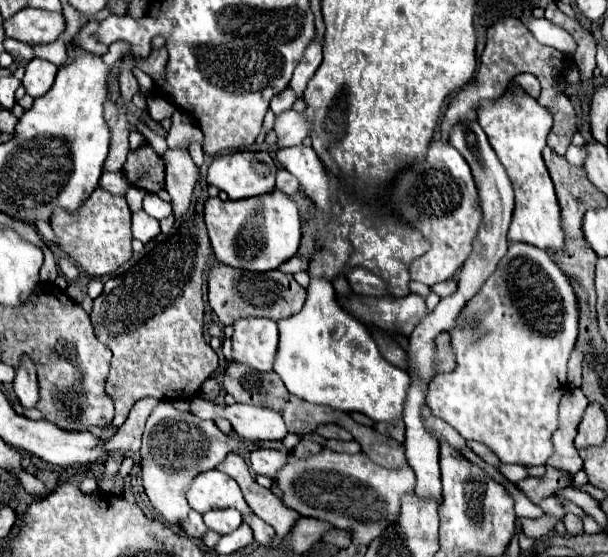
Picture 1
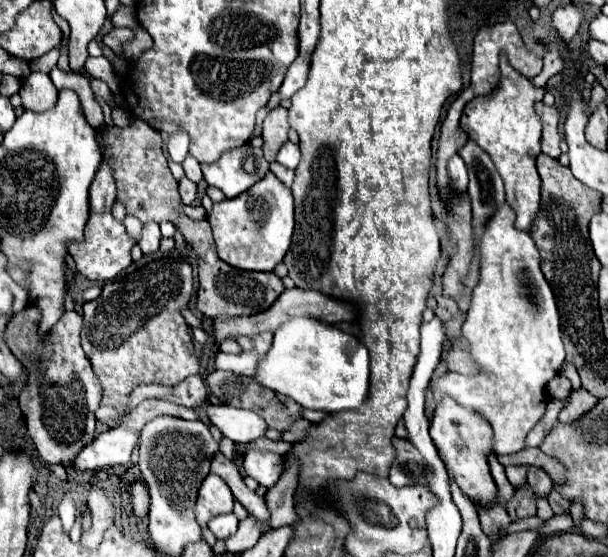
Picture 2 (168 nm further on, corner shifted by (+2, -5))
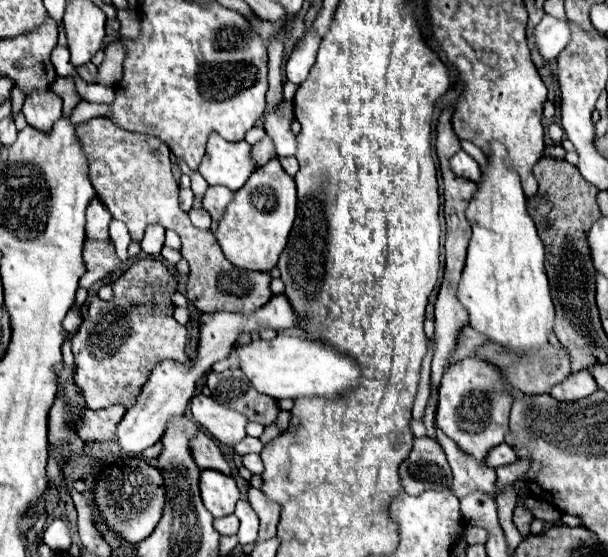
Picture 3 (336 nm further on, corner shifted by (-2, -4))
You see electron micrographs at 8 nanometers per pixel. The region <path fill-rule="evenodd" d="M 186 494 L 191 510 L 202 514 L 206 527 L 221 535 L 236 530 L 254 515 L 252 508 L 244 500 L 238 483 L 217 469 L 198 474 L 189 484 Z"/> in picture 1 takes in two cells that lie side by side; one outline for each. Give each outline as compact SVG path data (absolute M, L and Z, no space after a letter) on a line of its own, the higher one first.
M217 469L198 474L189 484L186 494L191 510L202 515L212 509L235 508L240 511L243 523L254 515L238 483Z
M235 508L212 509L203 514L206 527L224 535L236 530L243 523L240 511Z

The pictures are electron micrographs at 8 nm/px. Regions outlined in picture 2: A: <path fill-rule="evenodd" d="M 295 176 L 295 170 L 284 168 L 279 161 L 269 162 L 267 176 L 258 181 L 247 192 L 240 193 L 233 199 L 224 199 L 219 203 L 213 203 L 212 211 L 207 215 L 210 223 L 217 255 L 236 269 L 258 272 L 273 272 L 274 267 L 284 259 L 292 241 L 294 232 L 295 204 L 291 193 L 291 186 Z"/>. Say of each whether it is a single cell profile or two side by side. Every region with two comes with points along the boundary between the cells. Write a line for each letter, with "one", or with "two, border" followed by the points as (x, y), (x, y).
A: two, border (268, 170), (271, 170), (290, 188)

